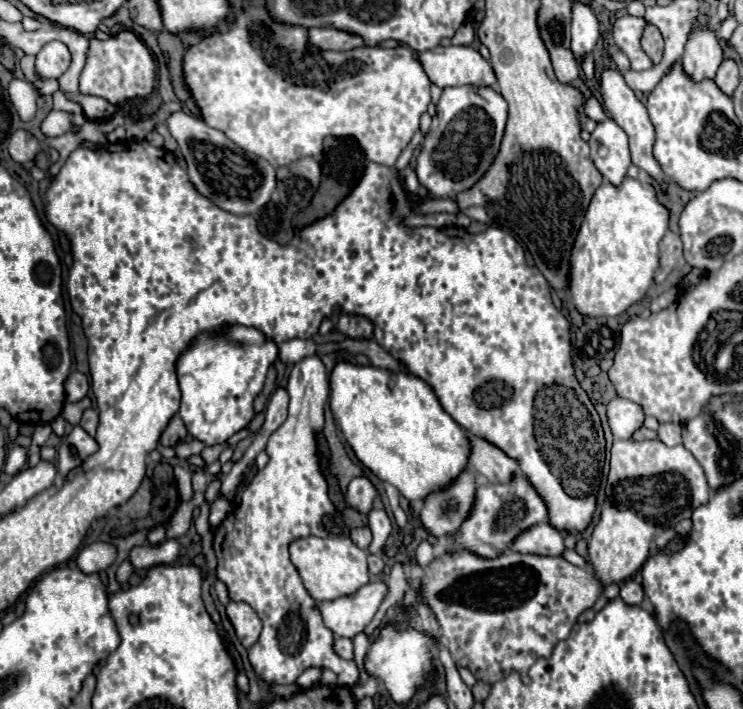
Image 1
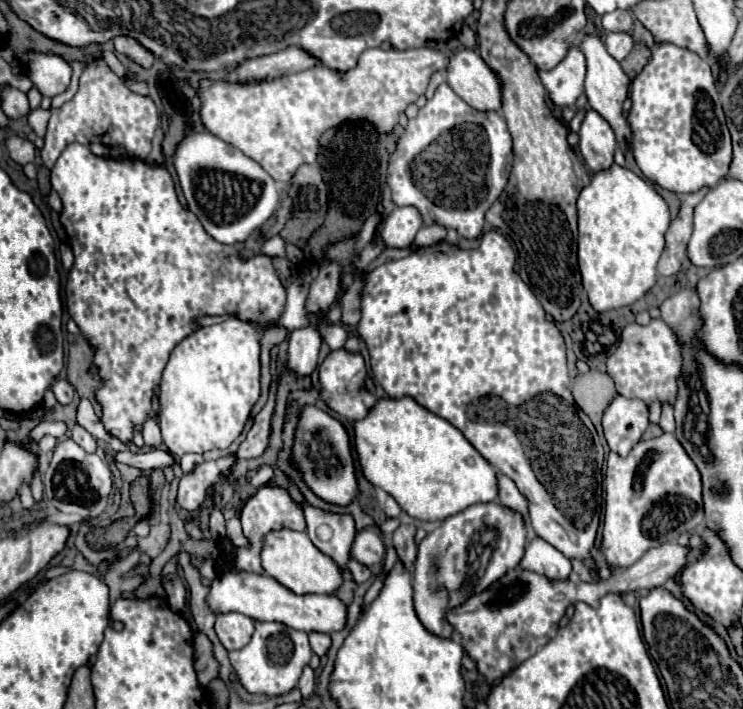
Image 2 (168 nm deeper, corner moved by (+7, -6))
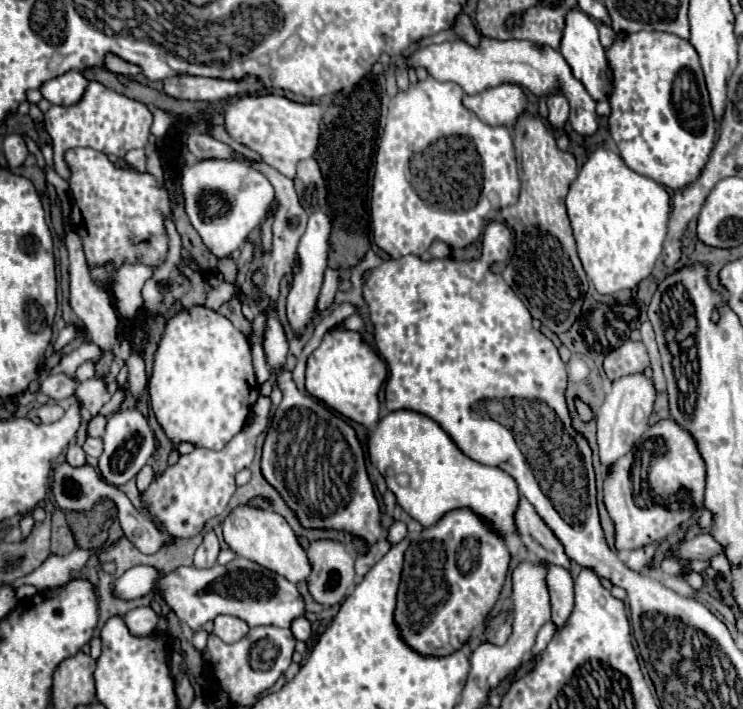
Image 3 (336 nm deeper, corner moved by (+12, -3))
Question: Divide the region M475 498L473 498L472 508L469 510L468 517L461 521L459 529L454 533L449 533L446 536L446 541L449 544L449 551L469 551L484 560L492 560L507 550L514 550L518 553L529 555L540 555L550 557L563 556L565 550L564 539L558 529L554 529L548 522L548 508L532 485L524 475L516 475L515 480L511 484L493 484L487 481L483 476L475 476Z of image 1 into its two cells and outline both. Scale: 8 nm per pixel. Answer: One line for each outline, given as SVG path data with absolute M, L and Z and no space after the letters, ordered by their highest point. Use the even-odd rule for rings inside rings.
M521 473L516 475L511 484L493 484L483 476L476 475L475 485L475 498L473 498L472 508L469 510L468 517L461 521L461 525L456 532L449 533L445 538L450 543L448 547L450 552L469 551L484 560L492 560L498 557L500 553L511 550L512 542L516 537L520 536L520 533L527 532L527 529L534 525L548 521L548 508L546 508L540 495L536 493L532 485L528 484L526 477Z
M547 521L520 533L512 542L511 550L522 554L560 557L567 549L562 538L561 532Z

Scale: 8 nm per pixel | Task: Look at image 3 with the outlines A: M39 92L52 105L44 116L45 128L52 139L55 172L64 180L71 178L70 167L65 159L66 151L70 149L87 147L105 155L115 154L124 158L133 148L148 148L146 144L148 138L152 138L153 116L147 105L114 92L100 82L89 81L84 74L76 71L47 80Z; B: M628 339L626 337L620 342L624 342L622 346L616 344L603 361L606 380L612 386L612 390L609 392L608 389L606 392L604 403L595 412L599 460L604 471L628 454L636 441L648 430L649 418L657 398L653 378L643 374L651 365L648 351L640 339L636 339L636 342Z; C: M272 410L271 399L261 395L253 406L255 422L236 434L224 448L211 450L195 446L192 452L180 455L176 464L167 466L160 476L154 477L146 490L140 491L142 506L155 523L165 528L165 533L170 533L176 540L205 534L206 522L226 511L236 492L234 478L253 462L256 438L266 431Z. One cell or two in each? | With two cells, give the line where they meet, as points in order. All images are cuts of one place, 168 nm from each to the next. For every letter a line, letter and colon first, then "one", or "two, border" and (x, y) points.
A: two, border (89, 81), (87, 88), (76, 103), (71, 105), (52, 105)
B: two, border (642, 373), (629, 373), (609, 382)
C: one

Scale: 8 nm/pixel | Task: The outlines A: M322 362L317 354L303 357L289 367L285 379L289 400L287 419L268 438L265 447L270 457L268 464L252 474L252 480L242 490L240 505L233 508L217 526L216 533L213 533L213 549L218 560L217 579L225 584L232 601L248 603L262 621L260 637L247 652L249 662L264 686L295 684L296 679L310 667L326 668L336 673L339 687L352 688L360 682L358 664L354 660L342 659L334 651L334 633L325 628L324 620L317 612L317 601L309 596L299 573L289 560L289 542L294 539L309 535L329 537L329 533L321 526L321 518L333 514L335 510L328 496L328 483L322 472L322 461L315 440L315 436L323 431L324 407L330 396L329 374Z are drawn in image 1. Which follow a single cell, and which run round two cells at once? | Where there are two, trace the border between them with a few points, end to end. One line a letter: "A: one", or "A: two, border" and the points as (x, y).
A: one

